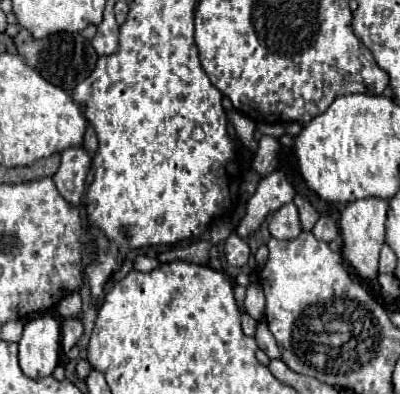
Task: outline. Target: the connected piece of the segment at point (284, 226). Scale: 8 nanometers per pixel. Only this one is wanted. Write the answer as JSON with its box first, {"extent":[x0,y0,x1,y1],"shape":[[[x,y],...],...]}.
{"extent":[269,202,301,240],"shape":[[[293,202],[285,204],[271,216],[269,232],[277,240],[293,240],[301,234],[301,220]]]}

